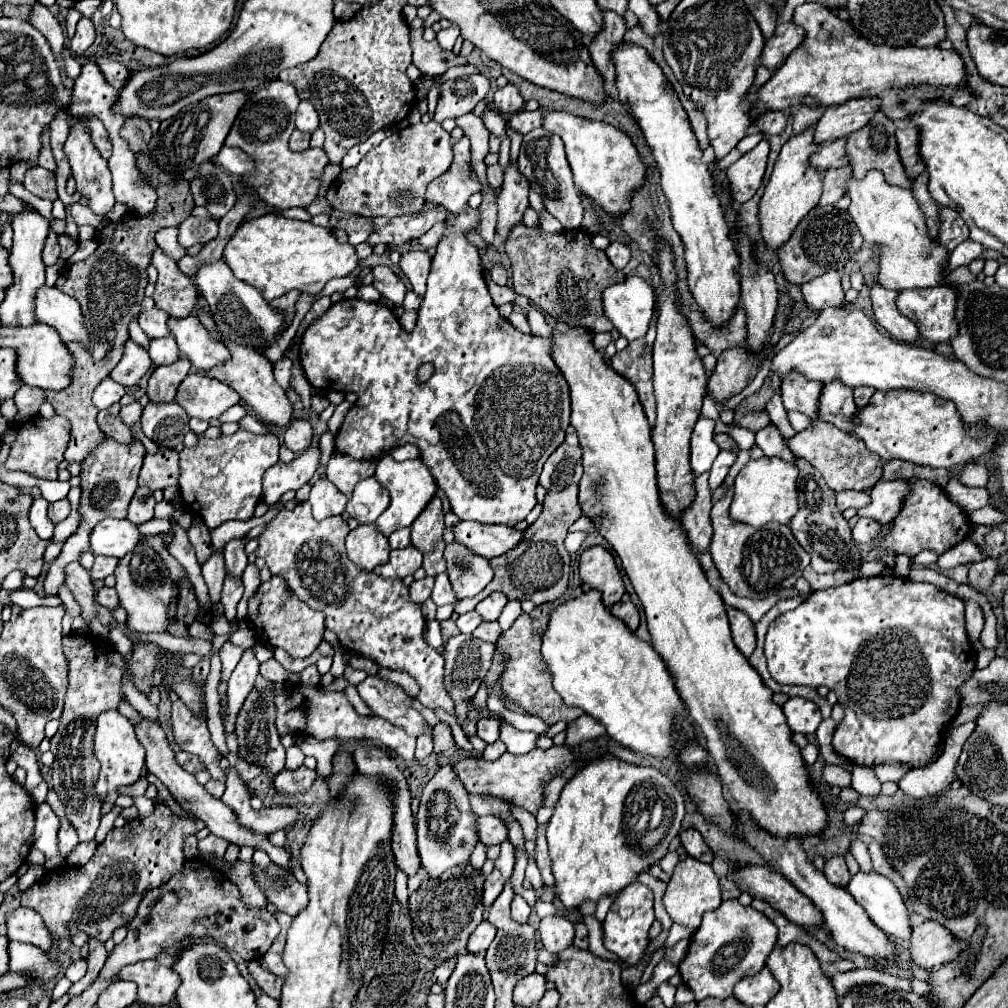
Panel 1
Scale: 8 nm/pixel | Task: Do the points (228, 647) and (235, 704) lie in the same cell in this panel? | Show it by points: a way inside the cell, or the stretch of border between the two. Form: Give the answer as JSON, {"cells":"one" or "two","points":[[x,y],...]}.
{"cells":"two","points":[[224,701],[226,699],[226,683],[229,681],[233,670],[237,667],[239,660],[241,660],[246,650]]}

